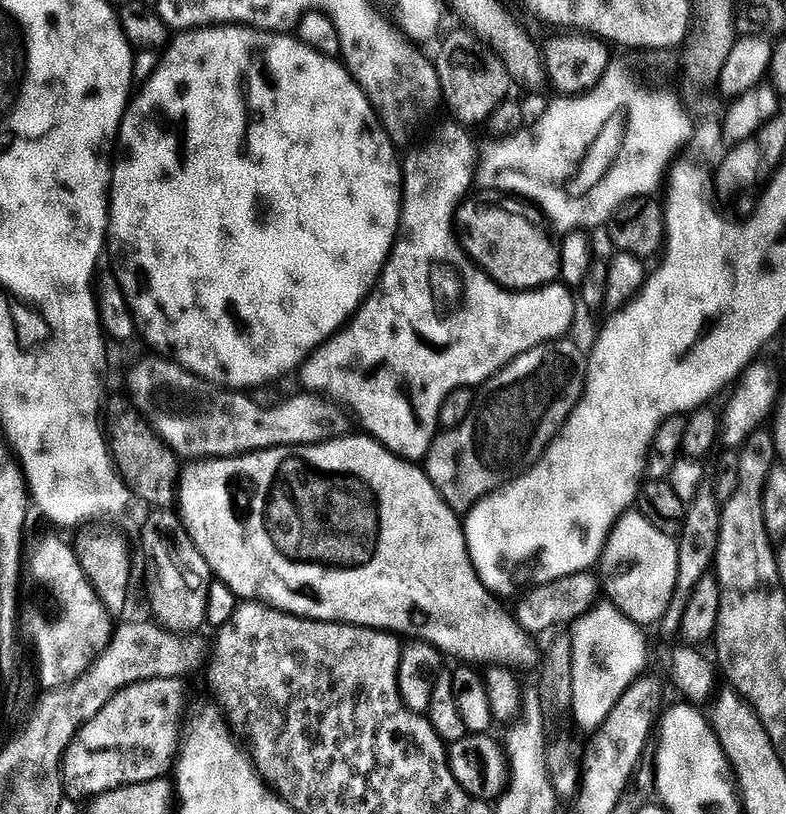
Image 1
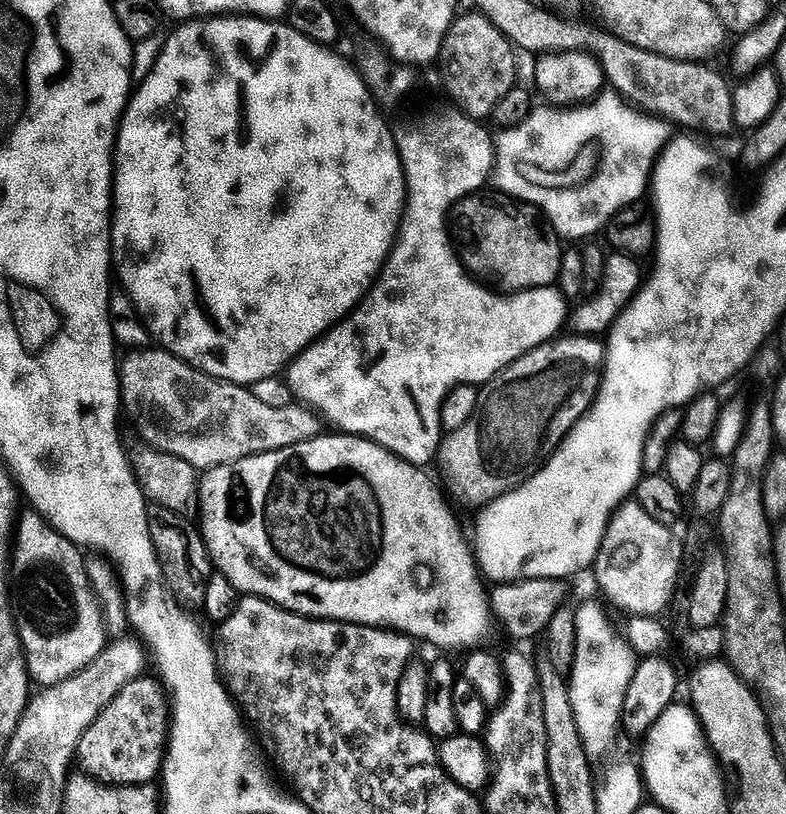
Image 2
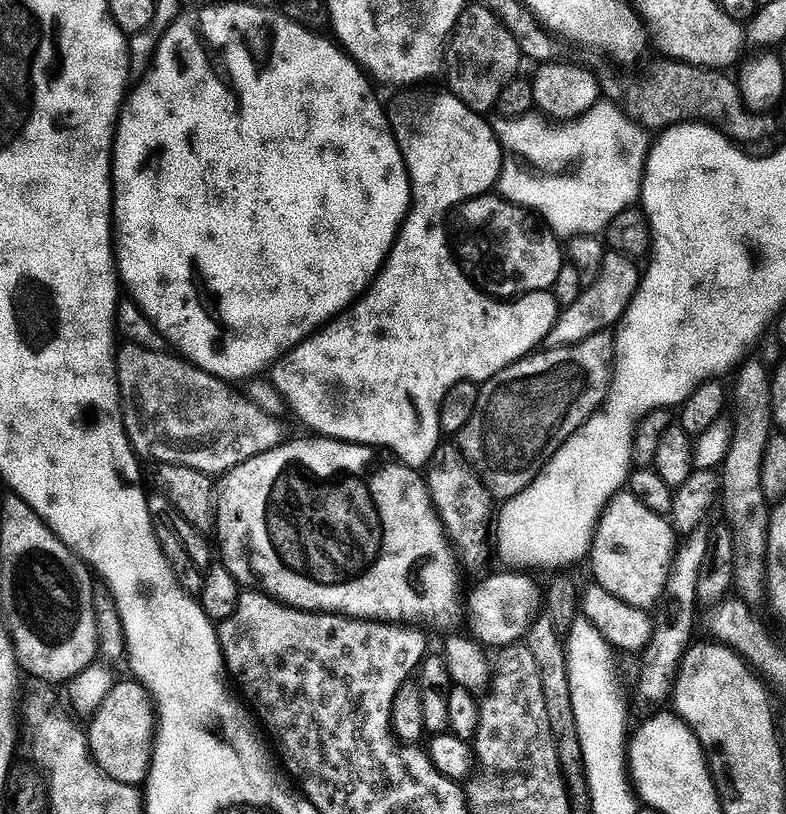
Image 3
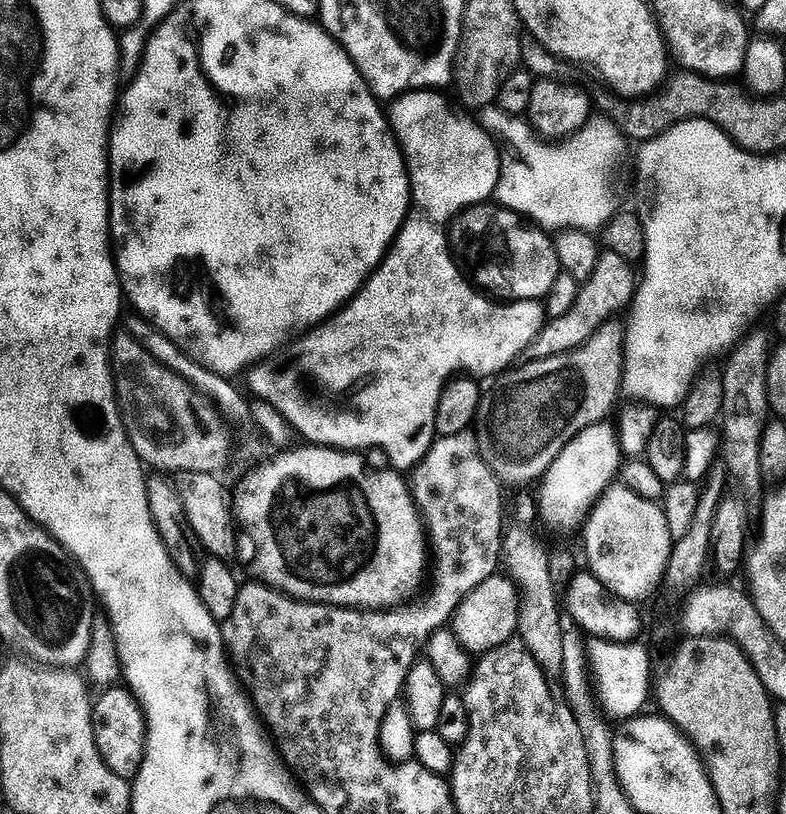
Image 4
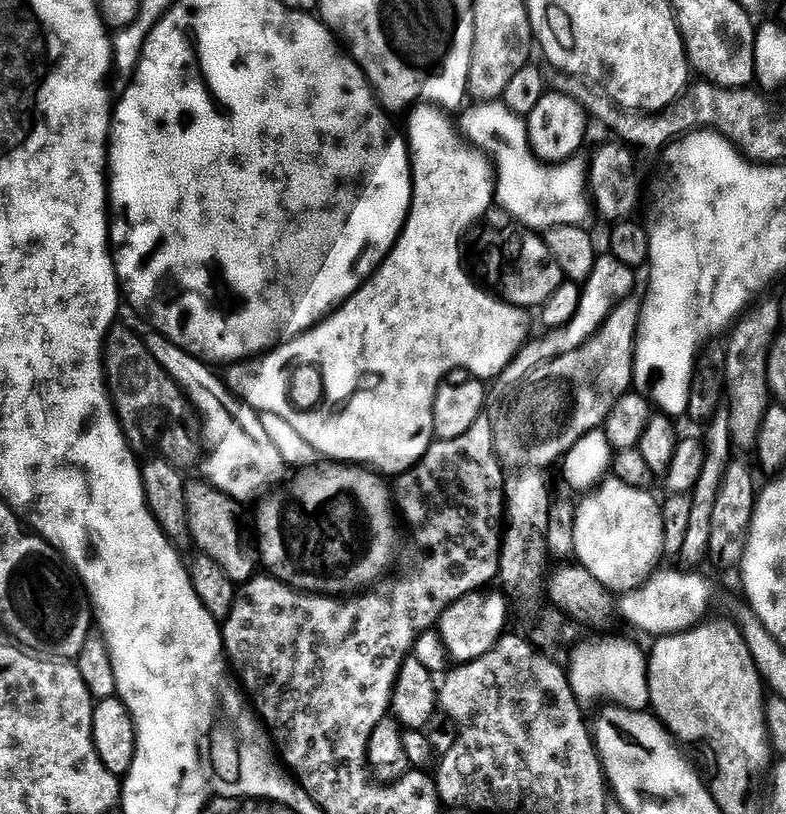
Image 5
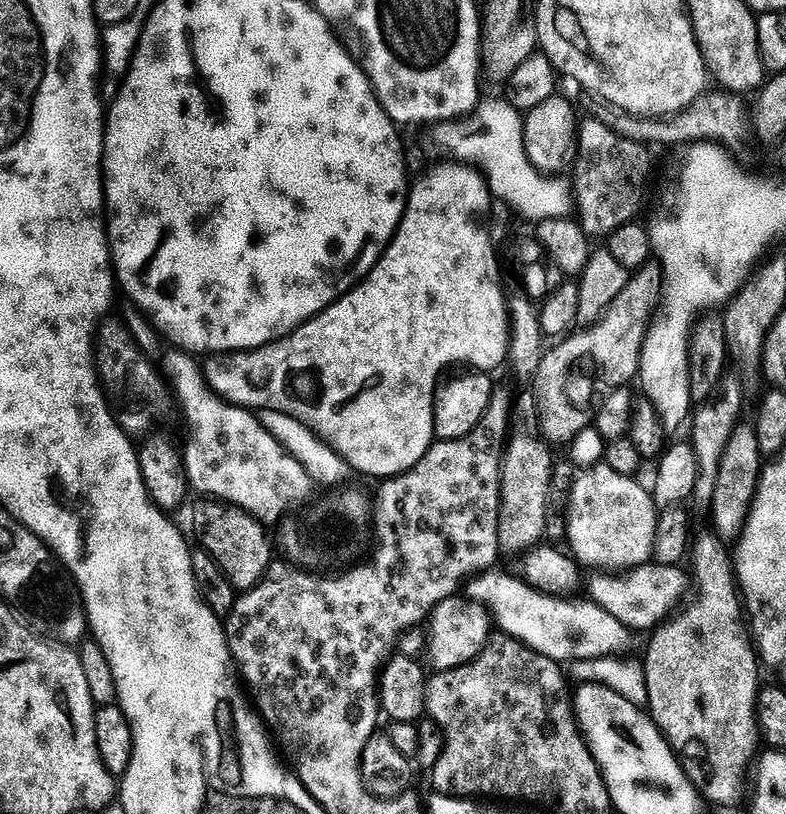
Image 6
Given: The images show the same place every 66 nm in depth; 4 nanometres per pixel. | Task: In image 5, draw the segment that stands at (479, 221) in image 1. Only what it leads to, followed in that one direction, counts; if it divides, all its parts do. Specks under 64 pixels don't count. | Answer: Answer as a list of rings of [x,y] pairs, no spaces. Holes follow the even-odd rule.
[[[508,224],[481,230],[476,240],[476,256],[480,259],[480,268],[488,272],[489,282],[496,284],[495,291],[499,299],[515,304],[517,308],[539,309],[562,283],[560,271],[550,258],[550,250],[543,235],[532,230],[512,232],[513,225]]]

